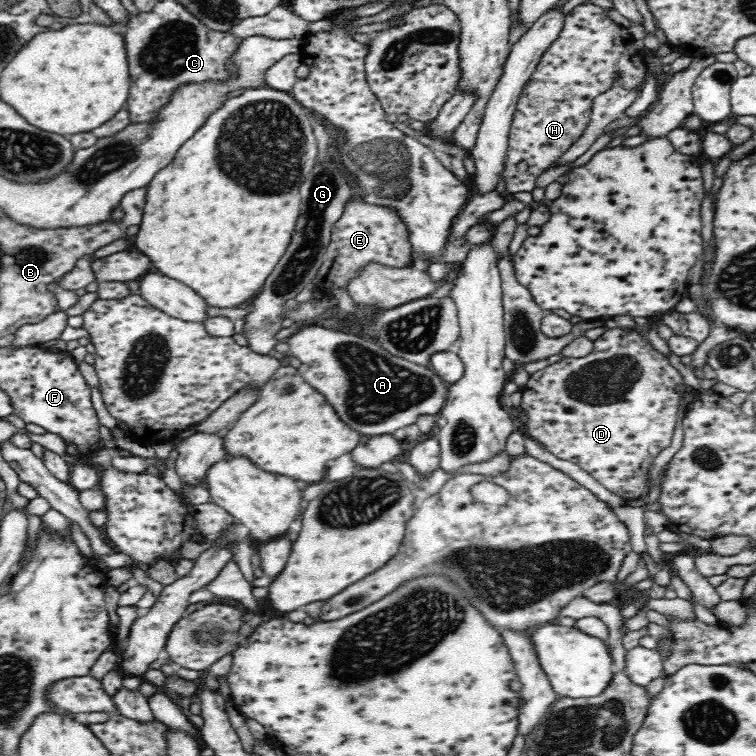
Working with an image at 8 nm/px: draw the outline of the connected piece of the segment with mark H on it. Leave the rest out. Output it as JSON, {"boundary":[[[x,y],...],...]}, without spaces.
{"boundary":[[[582,3],[575,6],[565,16],[564,28],[560,36],[543,52],[529,82],[522,87],[516,101],[515,114],[512,117],[505,170],[503,173],[506,191],[510,195],[517,193],[532,193],[536,187],[536,180],[548,168],[554,167],[556,162],[570,152],[574,144],[586,130],[591,121],[592,100],[614,88],[618,82],[622,88],[636,88],[648,75],[645,65],[645,52],[634,46],[635,39],[630,35],[628,28],[616,23],[608,13],[593,3]]]}

